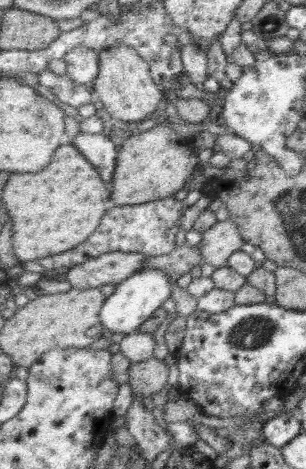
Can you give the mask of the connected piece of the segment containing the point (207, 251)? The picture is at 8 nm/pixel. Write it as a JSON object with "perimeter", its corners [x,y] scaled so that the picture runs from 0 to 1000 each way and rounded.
{"perimeter":[[[755,467],[712,473],[663,497],[663,512],[654,518],[673,559],[703,567],[706,574],[748,567],[765,539],[791,535],[797,522],[804,514],[791,501],[788,482]]]}

